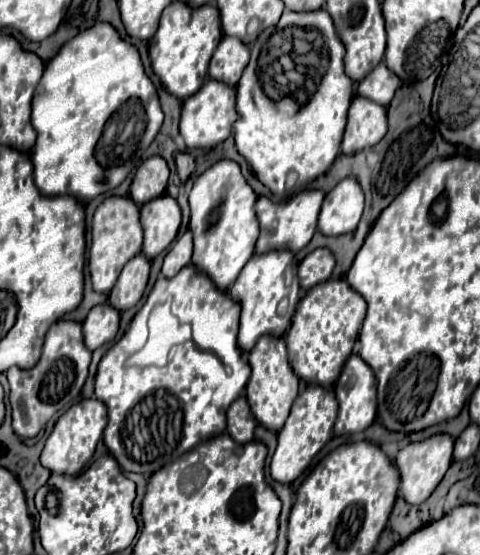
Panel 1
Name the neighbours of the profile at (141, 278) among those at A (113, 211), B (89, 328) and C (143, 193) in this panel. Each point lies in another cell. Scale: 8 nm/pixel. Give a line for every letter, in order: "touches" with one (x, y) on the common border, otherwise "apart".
A: touches (121, 271)
B: touches (113, 306)
C: apart

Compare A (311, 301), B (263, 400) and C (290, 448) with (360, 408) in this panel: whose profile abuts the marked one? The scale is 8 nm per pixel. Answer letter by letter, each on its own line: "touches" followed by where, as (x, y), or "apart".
A: touches (342, 368)
B: apart
C: touches (337, 410)

